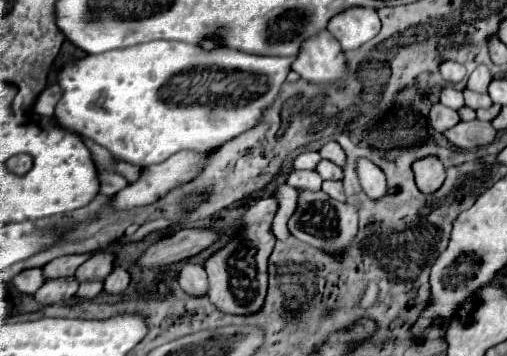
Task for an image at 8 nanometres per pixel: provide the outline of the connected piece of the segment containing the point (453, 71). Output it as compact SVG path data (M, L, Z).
M446 60L446 62L442 62L440 64L440 74L442 74L442 78L446 80L446 82L460 82L462 78L464 78L464 74L466 74L466 68L462 66L462 64L458 64L458 62L452 62L452 60Z

